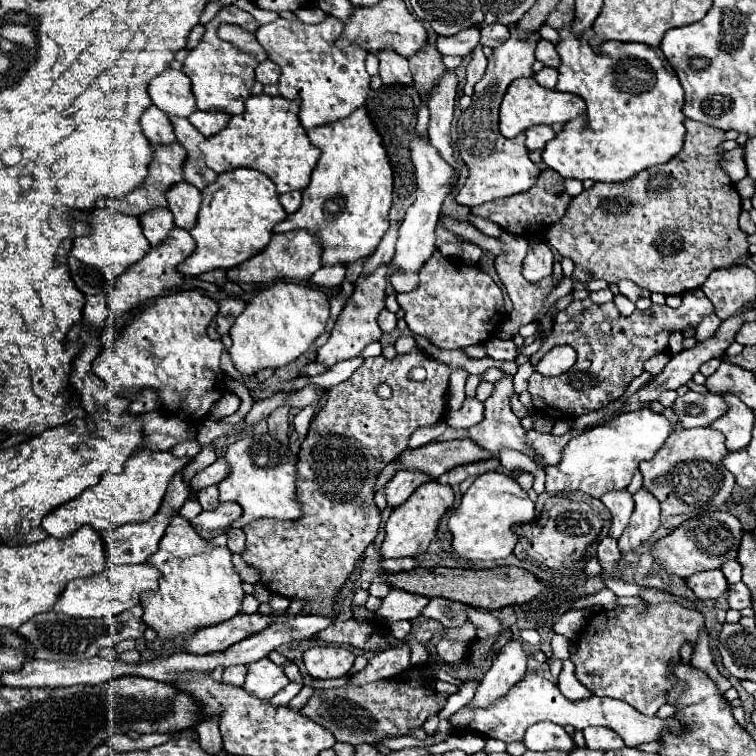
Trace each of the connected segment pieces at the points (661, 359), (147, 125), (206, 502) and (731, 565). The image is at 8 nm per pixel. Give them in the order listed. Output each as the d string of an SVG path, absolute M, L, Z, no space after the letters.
M661 352L661 354L655 354L653 358L649 358L647 362L645 362L645 370L647 372L651 372L653 376L657 376L663 368L665 368L665 364L671 360L671 354L669 352Z
M151 104L143 112L141 128L143 128L143 134L149 138L151 144L171 144L171 142L175 142L173 126L171 126L167 114L161 112L159 108L155 108L155 104Z
M207 486L203 490L197 492L199 504L203 506L203 510L213 510L219 506L219 490L215 486Z
M729 560L727 564L723 564L723 574L729 580L729 584L735 584L741 580L741 564L737 560Z

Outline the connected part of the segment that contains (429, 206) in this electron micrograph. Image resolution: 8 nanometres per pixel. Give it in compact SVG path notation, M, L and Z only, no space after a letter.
M415 134L411 142L411 162L415 166L415 178L417 178L417 200L413 206L409 206L407 216L399 228L399 240L395 246L393 264L397 270L405 272L419 272L419 268L425 264L425 260L435 252L435 228L441 218L441 206L443 200L455 190L457 184L457 172L447 164L439 152L431 146L427 136Z

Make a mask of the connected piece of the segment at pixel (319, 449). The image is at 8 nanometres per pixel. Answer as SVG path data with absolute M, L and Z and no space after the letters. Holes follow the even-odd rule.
M419 346L407 354L397 354L393 360L385 356L365 358L365 362L353 372L353 376L327 390L325 406L315 414L309 426L309 434L301 444L297 462L297 500L303 508L299 520L253 520L243 528L247 536L243 560L259 572L259 582L273 594L281 594L289 600L303 600L303 614L331 616L337 618L337 592L355 568L355 562L363 556L365 548L375 540L381 516L373 504L375 478L377 474L393 462L405 448L409 436L421 426L433 426L447 416L449 398L449 374L451 368L431 356L427 356ZM413 366L423 366L427 370L427 380L411 382L407 378ZM387 382L393 390L389 400L381 400L375 388Z

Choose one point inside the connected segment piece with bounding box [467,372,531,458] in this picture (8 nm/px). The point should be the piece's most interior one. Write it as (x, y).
(500, 428)

